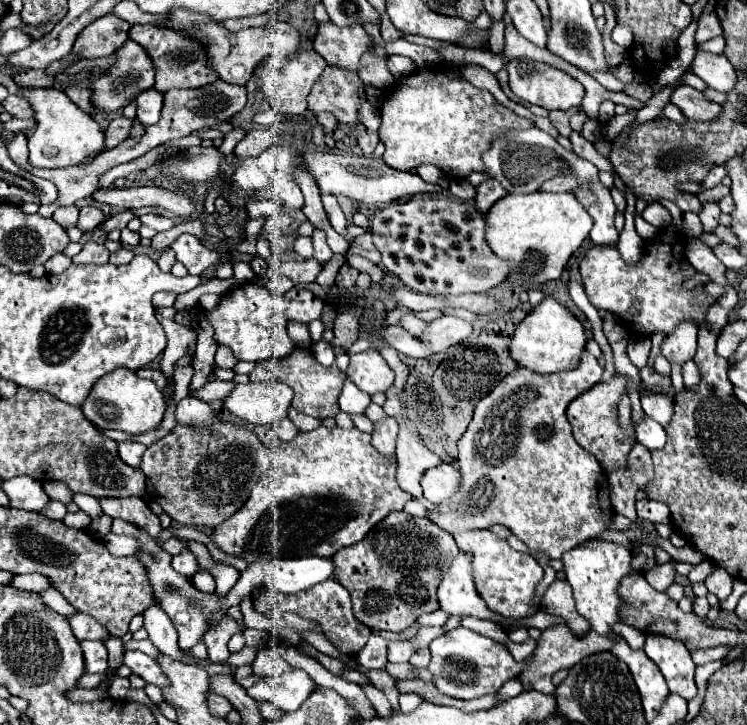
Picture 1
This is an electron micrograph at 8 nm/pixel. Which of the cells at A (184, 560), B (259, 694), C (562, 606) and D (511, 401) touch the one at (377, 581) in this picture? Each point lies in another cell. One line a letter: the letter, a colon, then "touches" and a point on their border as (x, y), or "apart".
A: apart
B: apart
C: apart
D: touches (440, 526)

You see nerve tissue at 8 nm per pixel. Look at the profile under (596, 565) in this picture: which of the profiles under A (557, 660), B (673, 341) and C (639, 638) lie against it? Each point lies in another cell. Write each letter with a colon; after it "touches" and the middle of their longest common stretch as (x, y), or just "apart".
A: touches (601, 634)
B: apart
C: touches (612, 629)

